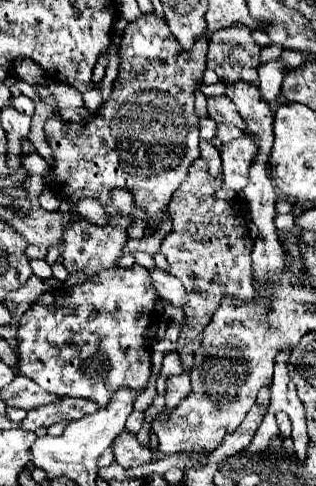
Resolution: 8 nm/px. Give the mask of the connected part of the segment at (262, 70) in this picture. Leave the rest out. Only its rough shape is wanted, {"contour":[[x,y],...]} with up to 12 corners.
{"contour":[[282,59],[258,67],[260,91],[266,99],[280,95],[286,63]]}

